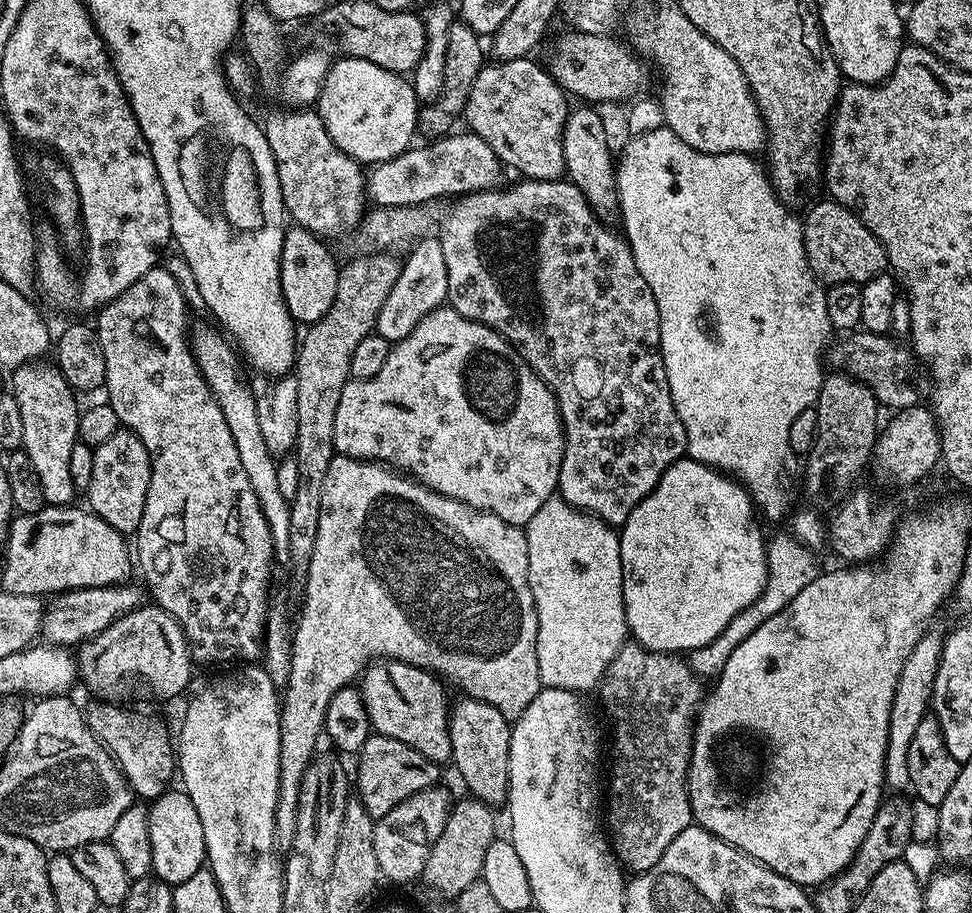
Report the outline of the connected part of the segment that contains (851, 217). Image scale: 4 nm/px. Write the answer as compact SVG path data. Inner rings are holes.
M823 198L803 217L804 245L810 270L816 279L831 286L842 282L854 282L861 286L886 268L884 247L870 234L870 230L849 208L843 208L831 198Z

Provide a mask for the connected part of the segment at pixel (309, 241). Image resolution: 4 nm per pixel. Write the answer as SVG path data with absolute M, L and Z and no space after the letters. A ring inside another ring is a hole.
M299 226L289 227L284 233L280 255L280 293L297 325L317 324L334 302L340 268L332 257L331 250L324 244L327 243L315 232Z

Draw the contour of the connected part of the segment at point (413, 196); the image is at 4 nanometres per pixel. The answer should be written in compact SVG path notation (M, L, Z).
M470 130L463 131L424 142L428 144L421 148L413 146L407 152L375 165L366 176L367 199L377 208L397 208L495 189L502 171L499 157L482 138Z

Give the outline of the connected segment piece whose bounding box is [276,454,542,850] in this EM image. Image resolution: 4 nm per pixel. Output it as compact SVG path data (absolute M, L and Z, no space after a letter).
M337 454L330 462L330 470L326 470L326 482L322 486L322 510L318 518L318 538L314 538L314 554L310 558L310 570L308 577L304 579L302 591L304 591L304 605L300 608L300 617L295 617L294 631L292 632L292 657L290 658L290 674L288 675L288 683L282 688L282 703L280 706L280 789L278 790L278 806L276 807L276 842L281 849L287 850L291 848L294 842L294 834L296 833L296 815L298 814L298 798L300 797L300 783L306 774L309 764L314 759L312 751L316 748L320 736L325 735L324 719L326 718L326 710L330 706L330 698L334 698L334 694L338 690L349 687L361 675L365 665L373 658L381 660L400 660L404 664L412 664L415 668L424 668L426 671L435 674L437 677L443 678L449 685L457 684L461 688L465 697L473 700L481 700L490 706L494 706L494 710L498 710L498 714L502 714L508 721L515 722L522 714L522 710L526 710L526 706L530 706L530 702L534 702L534 698L541 690L540 675L538 674L538 654L536 653L536 639L538 638L538 614L534 606L534 594L530 590L530 582L528 581L528 571L530 570L530 558L528 557L528 547L526 546L526 531L524 528L514 526L510 522L502 522L502 518L498 518L489 512L483 512L477 508L466 506L462 502L458 502L454 498L446 498L442 494L438 494L434 490L430 490L425 484L421 484L418 480L413 480L411 476L397 470L395 467L379 462L369 462L366 460L355 460L349 456Z

